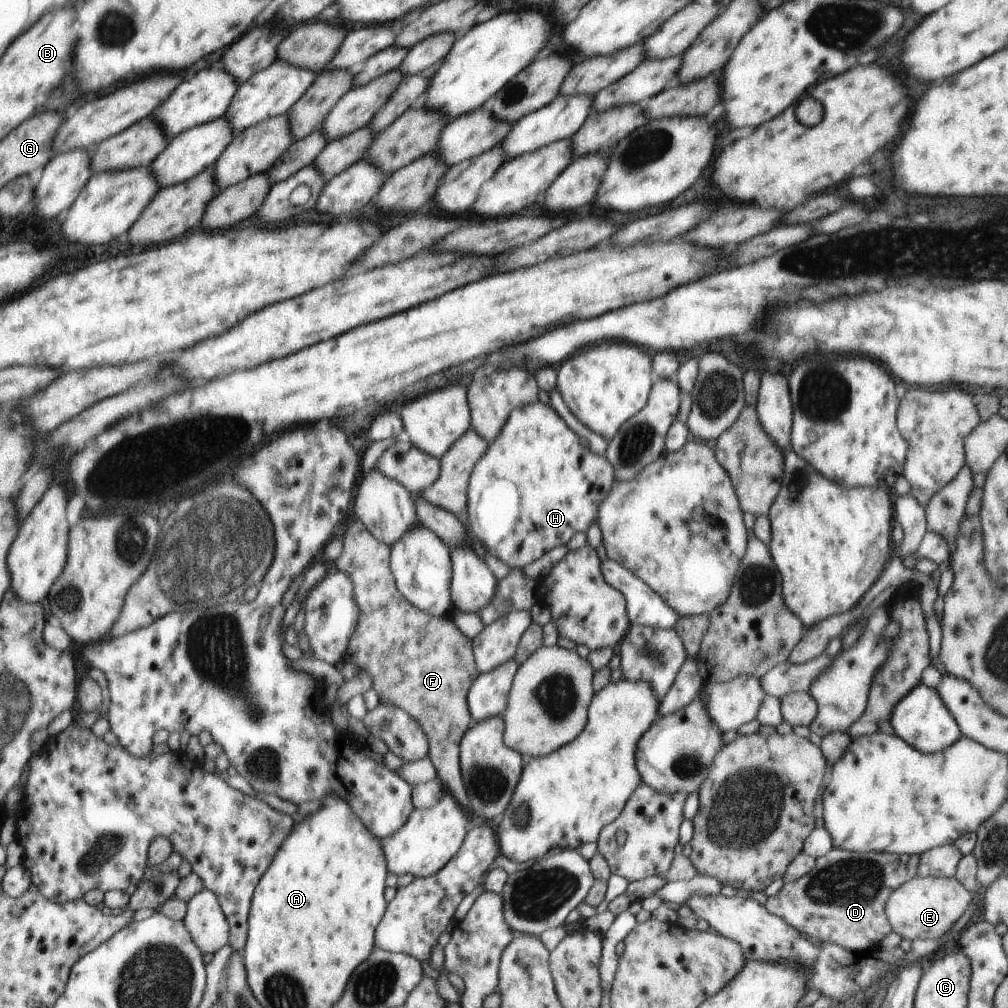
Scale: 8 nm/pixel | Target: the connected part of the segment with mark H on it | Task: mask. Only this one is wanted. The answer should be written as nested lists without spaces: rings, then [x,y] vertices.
[[[534,402],[530,406],[522,406],[522,409],[516,409],[510,414],[510,418],[506,420],[506,424],[502,428],[498,437],[489,443],[486,453],[480,458],[480,461],[474,466],[472,475],[470,476],[468,493],[467,493],[467,512],[468,512],[468,526],[470,528],[471,537],[474,541],[480,541],[482,546],[490,555],[501,560],[511,569],[523,569],[525,566],[540,559],[545,553],[551,549],[567,545],[574,537],[574,534],[587,534],[588,528],[592,522],[597,522],[598,508],[602,502],[606,500],[613,486],[614,470],[610,462],[606,460],[605,456],[598,455],[591,452],[589,448],[584,448],[580,445],[580,437],[568,428],[564,420],[560,418],[556,410],[544,402]]]

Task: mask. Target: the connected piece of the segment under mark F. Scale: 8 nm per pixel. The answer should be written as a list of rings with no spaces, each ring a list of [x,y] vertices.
[[[358,519],[348,521],[344,524],[342,530],[339,533],[343,540],[342,553],[338,558],[336,558],[335,565],[337,570],[340,570],[342,574],[348,574],[350,582],[352,582],[352,588],[354,592],[354,600],[358,604],[359,616],[358,624],[356,624],[356,630],[352,632],[350,640],[348,640],[348,647],[344,660],[347,662],[352,662],[360,668],[360,670],[366,670],[370,676],[372,676],[372,688],[378,694],[380,699],[380,704],[394,704],[396,708],[404,710],[410,718],[414,718],[414,721],[420,724],[423,732],[426,734],[426,737],[429,741],[429,754],[428,757],[434,766],[434,769],[437,773],[437,778],[443,785],[444,790],[448,791],[452,798],[458,802],[462,807],[464,804],[469,804],[467,799],[468,794],[466,794],[466,786],[464,785],[464,780],[462,779],[461,769],[460,769],[460,742],[464,738],[464,734],[470,729],[470,726],[473,726],[474,722],[470,712],[468,710],[467,704],[467,695],[468,690],[470,689],[470,684],[474,682],[479,676],[479,671],[476,668],[476,664],[473,656],[473,640],[467,638],[462,632],[455,626],[455,623],[452,620],[451,615],[447,616],[430,616],[418,610],[406,601],[406,598],[403,598],[396,587],[394,576],[391,570],[390,558],[391,558],[391,548],[386,546],[384,542],[377,540],[370,532],[366,529],[366,526],[362,525],[362,522],[359,522]]]

